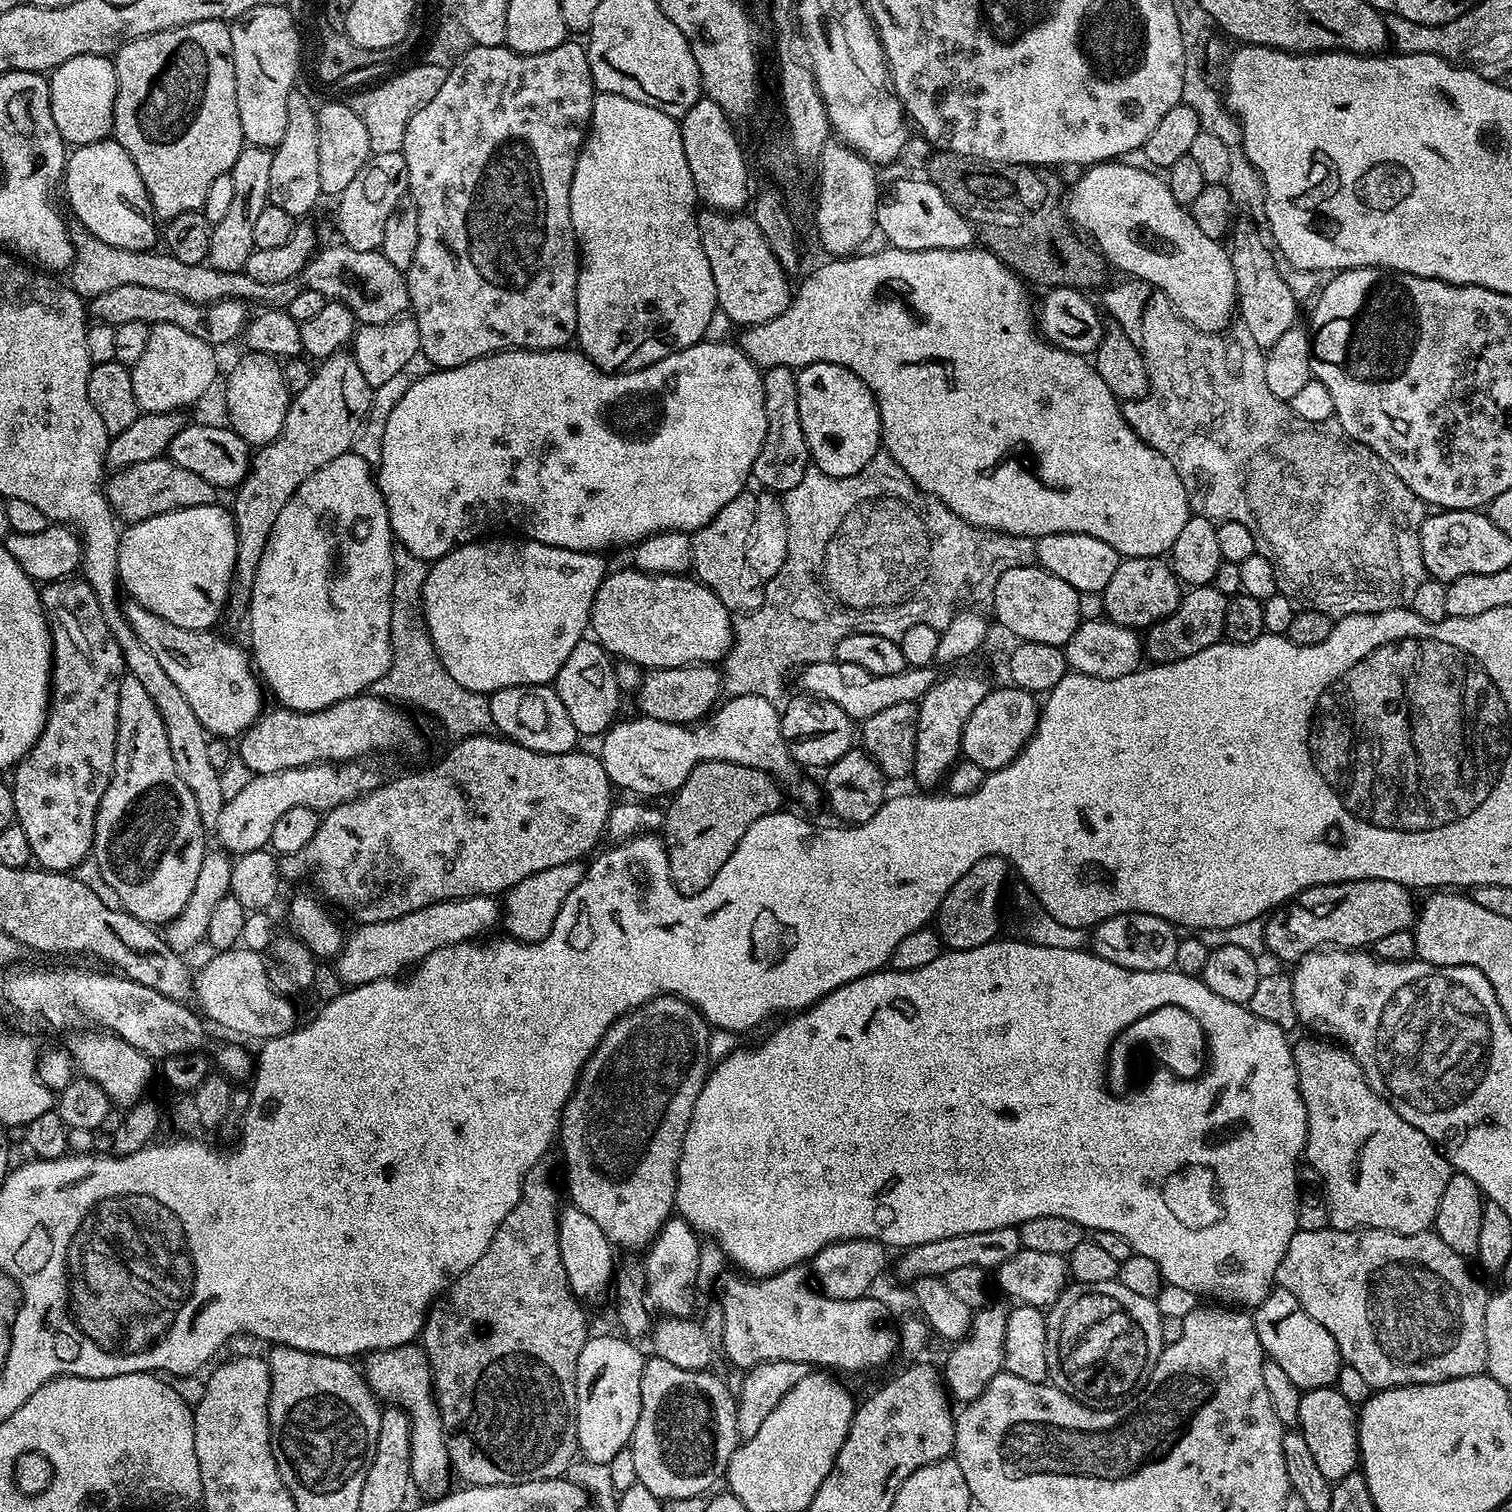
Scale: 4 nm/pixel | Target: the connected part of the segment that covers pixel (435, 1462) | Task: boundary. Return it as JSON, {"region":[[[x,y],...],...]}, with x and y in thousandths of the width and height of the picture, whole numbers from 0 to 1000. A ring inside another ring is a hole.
{"region":[[[274,888],[267,889],[258,893],[244,894],[239,902],[239,909],[243,914],[247,923],[257,929],[266,931],[272,942],[271,946],[271,972],[273,982],[281,984],[286,988],[294,986],[294,981],[298,977],[296,958],[294,955],[294,944],[291,940],[291,932],[288,930],[286,917],[286,906],[280,891]]]}

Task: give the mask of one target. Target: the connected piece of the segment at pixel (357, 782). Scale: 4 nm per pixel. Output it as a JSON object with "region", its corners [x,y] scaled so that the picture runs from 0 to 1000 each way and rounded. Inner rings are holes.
{"region":[[[215,504],[184,509],[181,512],[168,512],[162,521],[155,525],[155,528],[148,530],[142,553],[149,558],[147,560],[151,564],[171,563],[179,556],[181,544],[184,544],[189,536],[201,532],[214,538],[251,521],[253,518],[251,509],[246,505],[241,505],[243,504]]]}

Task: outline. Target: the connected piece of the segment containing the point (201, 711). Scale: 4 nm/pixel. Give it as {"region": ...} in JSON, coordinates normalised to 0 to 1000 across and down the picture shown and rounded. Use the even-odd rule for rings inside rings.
{"region":[[[89,398],[83,399],[82,405],[89,419],[99,427],[107,443],[110,443],[115,454],[120,456],[123,464],[126,464],[126,470],[128,470],[138,487],[158,488],[168,477],[172,476],[176,458],[168,444],[168,437],[162,429],[161,431],[155,424],[142,421],[140,417],[123,417],[120,414],[115,414],[115,411],[110,411],[110,409]]]}

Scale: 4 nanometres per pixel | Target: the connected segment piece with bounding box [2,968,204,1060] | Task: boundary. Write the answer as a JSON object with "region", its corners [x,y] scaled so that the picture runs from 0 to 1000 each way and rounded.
{"region":[[[15,640],[10,641],[9,643],[5,645],[1,649],[1,657],[3,663],[13,672],[16,673],[26,673],[30,678],[33,679],[36,681],[44,681],[48,679],[49,677],[53,678],[53,680],[63,680],[68,682],[73,682],[83,689],[86,690],[86,692],[89,692],[93,696],[97,697],[100,700],[107,701],[112,696],[120,696],[129,695],[134,691],[134,687],[135,685],[135,679],[134,677],[134,674],[128,668],[124,667],[125,665],[120,663],[120,662],[110,660],[108,657],[105,657],[103,655],[101,655],[98,652],[95,652],[93,650],[89,649],[79,644],[72,643],[73,644],[69,644],[67,643],[58,643],[57,642],[50,642],[49,640],[42,640],[41,642],[34,642],[33,640],[22,640],[21,642],[15,642]]]}

